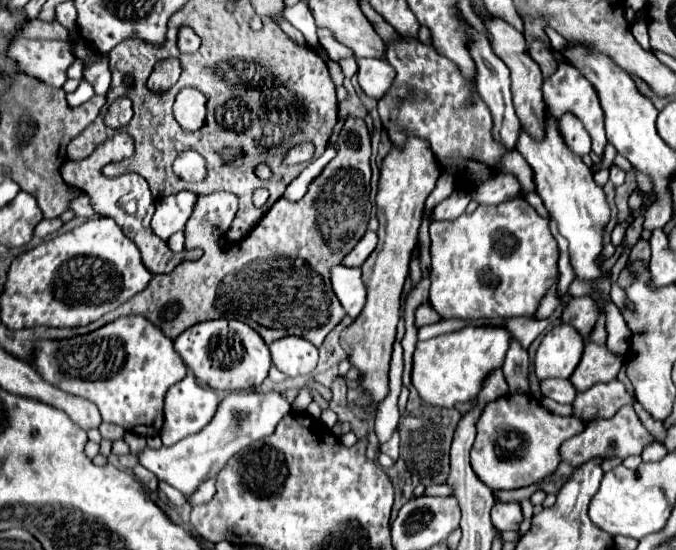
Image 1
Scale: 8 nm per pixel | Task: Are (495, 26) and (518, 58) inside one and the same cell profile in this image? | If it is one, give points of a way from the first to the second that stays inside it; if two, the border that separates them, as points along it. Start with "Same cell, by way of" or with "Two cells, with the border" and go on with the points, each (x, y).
Same cell, by way of (505, 45)

